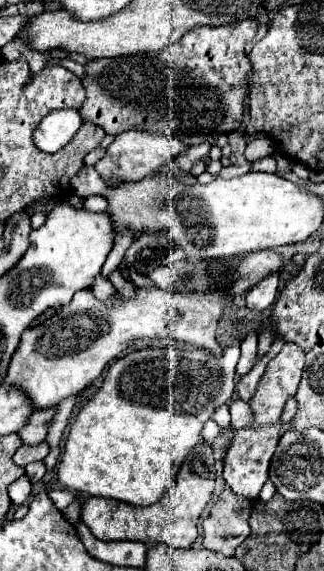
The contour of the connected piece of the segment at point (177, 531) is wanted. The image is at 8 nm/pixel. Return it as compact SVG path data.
M209 444L195 446L185 458L177 480L167 488L163 498L151 506L131 506L109 498L87 498L81 508L81 520L89 526L99 540L137 540L137 542L163 542L171 548L191 548L197 540L197 522L211 500L215 490L215 458Z

